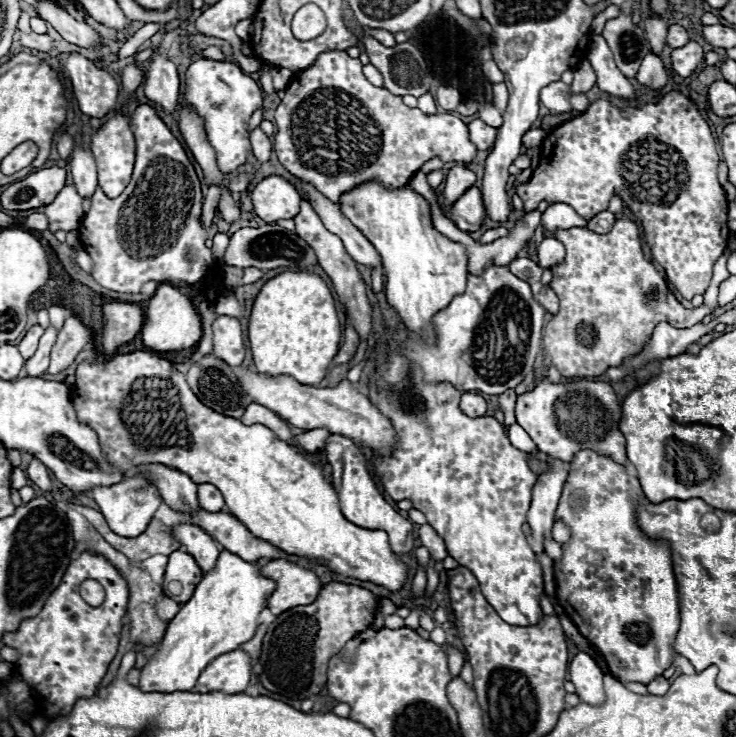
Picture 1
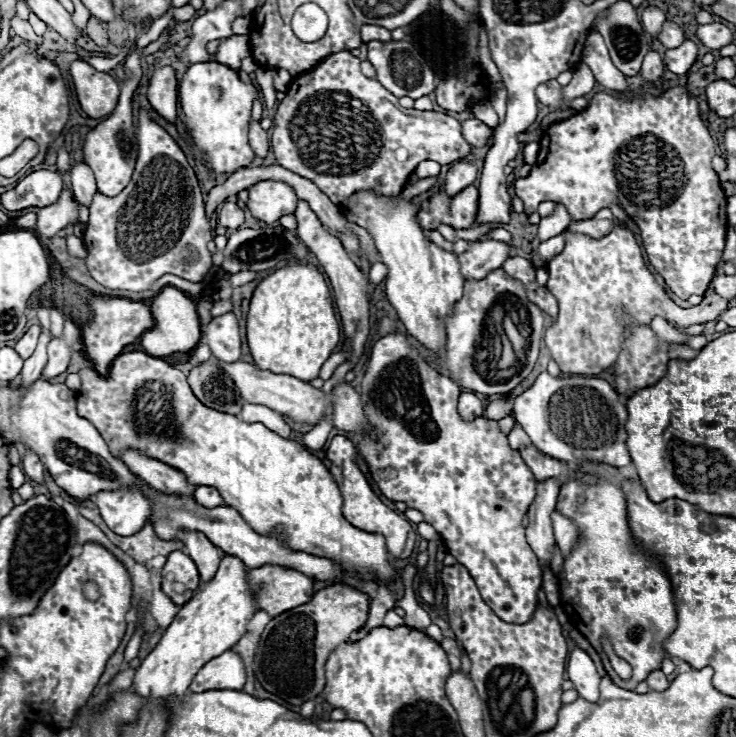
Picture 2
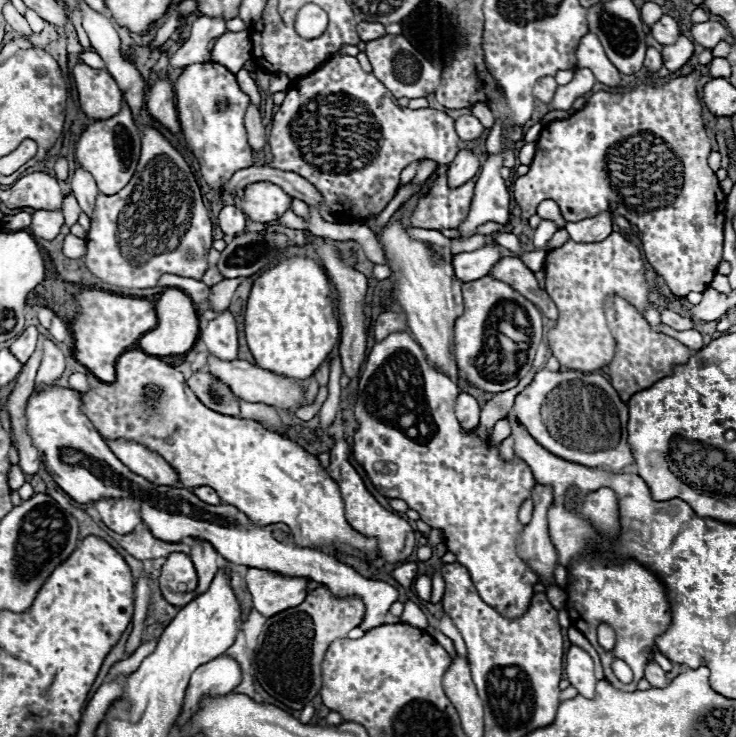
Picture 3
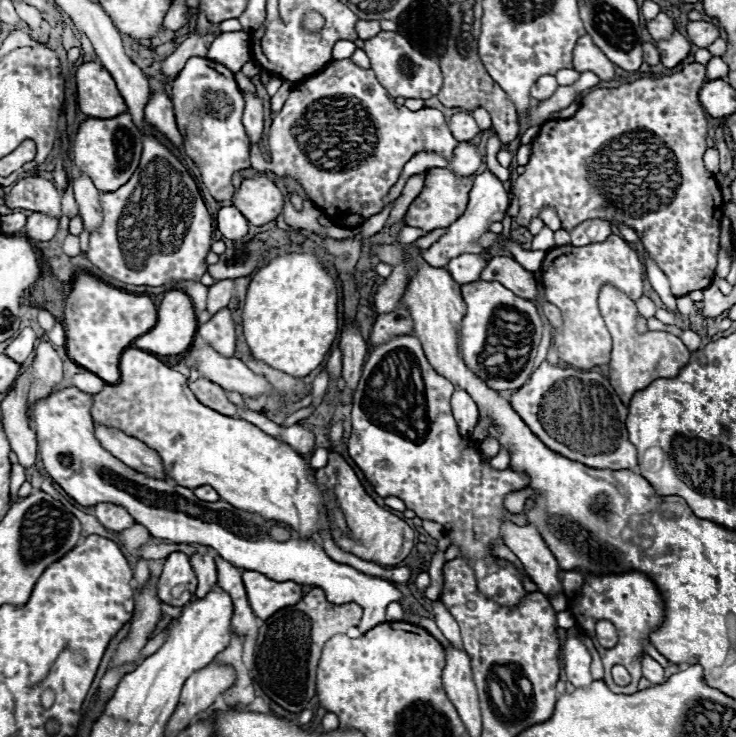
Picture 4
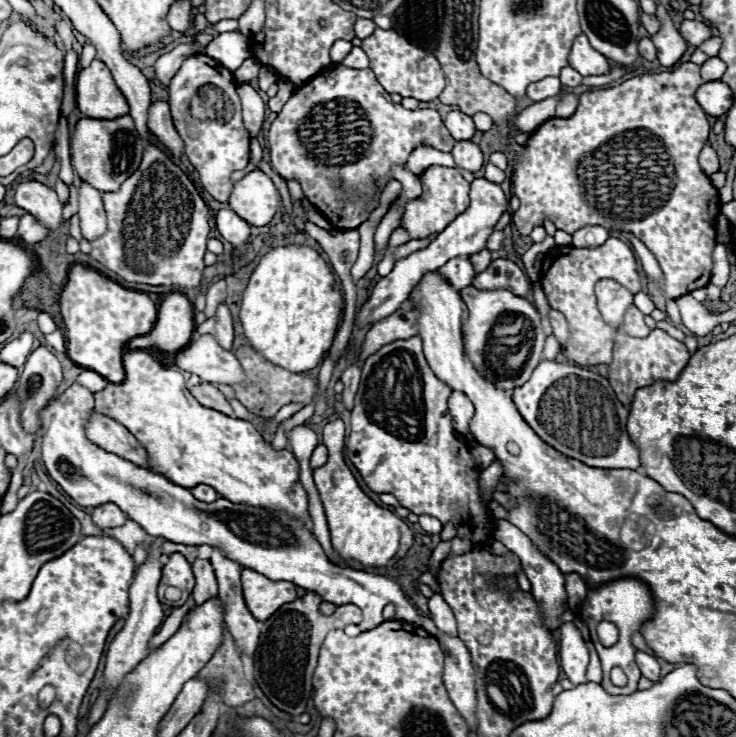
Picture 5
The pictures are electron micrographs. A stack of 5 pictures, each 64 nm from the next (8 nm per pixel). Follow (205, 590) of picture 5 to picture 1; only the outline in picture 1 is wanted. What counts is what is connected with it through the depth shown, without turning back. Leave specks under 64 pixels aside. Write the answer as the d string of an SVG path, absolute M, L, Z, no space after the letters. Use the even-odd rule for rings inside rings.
M178 524L172 528L172 536L186 548L190 556L194 556L196 564L202 568L204 574L214 568L220 550L202 528L192 524Z

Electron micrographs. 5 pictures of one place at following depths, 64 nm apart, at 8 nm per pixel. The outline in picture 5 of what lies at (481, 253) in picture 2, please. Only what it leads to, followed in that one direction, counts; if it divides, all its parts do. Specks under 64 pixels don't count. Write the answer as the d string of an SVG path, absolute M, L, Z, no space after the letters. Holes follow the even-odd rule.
M454 258L454 260L448 260L442 268L436 270L454 290L462 290L466 288L466 284L472 284L476 272L470 264L468 258Z

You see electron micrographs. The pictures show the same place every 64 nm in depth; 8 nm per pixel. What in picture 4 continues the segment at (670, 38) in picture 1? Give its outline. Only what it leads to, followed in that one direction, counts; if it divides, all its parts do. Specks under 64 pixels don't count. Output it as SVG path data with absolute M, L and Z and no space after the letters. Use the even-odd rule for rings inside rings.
M660 12L654 20L646 22L646 28L654 40L662 40L662 38L670 38L670 34L674 32L674 22L664 12Z

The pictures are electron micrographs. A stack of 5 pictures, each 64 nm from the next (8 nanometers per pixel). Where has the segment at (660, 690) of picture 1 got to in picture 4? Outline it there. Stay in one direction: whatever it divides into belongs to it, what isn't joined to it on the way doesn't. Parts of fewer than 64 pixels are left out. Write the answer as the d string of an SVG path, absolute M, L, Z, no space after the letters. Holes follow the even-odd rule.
M642 656L642 674L652 684L662 684L664 682L664 668L650 656Z

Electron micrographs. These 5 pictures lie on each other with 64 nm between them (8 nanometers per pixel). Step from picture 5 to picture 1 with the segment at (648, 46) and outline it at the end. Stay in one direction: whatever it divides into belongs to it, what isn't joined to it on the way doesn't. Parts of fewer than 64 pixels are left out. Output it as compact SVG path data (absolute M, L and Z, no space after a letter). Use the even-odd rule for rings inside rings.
M648 54L642 62L636 78L640 84L644 84L648 88L662 88L668 80L668 72L656 54Z

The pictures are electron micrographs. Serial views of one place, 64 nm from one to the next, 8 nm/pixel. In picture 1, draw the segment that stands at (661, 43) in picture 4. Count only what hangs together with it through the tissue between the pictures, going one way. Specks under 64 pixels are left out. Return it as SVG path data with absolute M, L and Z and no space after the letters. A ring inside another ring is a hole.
M688 42L686 46L672 50L672 54L670 54L674 72L680 74L680 76L684 76L684 78L690 76L698 68L698 64L702 62L702 58L704 58L702 48L696 42Z

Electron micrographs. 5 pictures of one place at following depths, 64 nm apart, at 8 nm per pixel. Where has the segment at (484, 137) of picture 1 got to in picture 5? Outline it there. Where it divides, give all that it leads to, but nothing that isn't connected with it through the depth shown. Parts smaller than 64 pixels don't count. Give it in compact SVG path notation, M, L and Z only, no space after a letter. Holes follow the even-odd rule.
M460 110L448 112L442 122L444 122L444 126L450 130L450 134L452 134L456 140L470 140L470 138L474 136L474 132L476 132L474 122L472 122L472 116L462 114Z

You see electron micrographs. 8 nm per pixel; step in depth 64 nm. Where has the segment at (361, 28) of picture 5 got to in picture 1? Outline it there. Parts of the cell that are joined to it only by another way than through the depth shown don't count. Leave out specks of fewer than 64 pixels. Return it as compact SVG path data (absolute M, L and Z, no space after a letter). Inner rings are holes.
M364 28L364 34L366 36L374 36L380 44L384 46L394 46L396 40L394 40L394 34L388 32L388 30L382 30L382 28Z

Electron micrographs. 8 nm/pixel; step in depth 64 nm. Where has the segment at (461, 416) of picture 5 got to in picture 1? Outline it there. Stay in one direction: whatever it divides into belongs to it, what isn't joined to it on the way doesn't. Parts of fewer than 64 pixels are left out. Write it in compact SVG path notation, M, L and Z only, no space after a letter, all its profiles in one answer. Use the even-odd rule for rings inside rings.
M464 392L462 398L460 398L460 408L462 408L462 412L466 412L466 416L476 418L476 416L484 416L486 414L488 404L480 394Z

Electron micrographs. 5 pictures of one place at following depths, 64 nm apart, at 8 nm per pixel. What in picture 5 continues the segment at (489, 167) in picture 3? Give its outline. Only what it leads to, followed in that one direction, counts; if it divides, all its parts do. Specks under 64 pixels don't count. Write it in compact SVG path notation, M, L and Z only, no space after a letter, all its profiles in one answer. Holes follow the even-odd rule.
M476 178L472 182L472 188L470 188L470 206L464 214L460 214L454 222L450 222L438 236L436 240L432 240L426 248L422 250L416 250L412 252L410 256L406 258L400 258L396 264L394 264L394 270L384 276L372 290L370 298L366 304L362 304L362 308L356 312L356 318L354 318L354 326L356 328L362 328L366 324L374 324L378 320L384 320L386 316L394 314L402 302L408 300L412 288L418 284L418 280L426 274L426 272L434 272L438 270L442 264L446 264L450 258L462 258L462 256L470 256L470 254L476 254L480 252L484 246L486 246L486 240L488 236L494 232L494 226L496 222L500 220L500 216L506 212L506 206L508 206L508 200L502 192L502 188L494 182L488 182L486 178Z

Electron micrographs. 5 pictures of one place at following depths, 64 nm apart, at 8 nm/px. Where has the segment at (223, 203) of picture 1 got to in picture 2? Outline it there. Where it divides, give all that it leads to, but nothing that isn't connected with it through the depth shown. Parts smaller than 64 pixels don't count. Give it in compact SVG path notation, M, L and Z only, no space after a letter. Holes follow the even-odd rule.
M226 202L218 214L218 224L228 230L238 230L244 224L244 212L234 202Z

